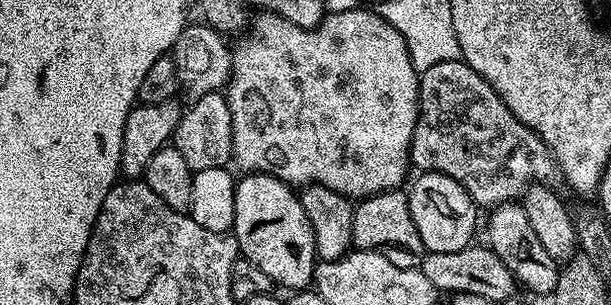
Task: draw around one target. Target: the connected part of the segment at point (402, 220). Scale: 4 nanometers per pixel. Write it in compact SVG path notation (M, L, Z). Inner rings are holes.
M401 189L390 193L377 193L364 198L353 210L353 243L357 249L375 251L383 259L395 263L395 267L416 269L427 252L423 239L419 239L419 227L411 219L408 196Z

